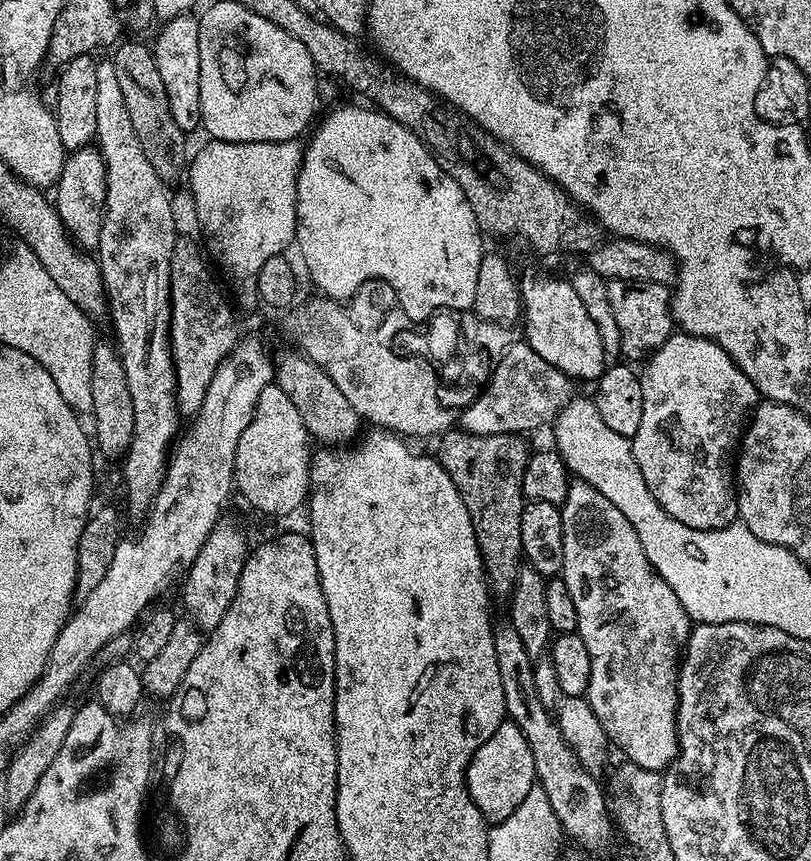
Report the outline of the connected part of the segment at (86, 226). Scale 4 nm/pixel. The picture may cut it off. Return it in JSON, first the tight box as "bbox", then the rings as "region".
{"bbox":[54,147,108,250],"region":[[[99,147],[80,148],[65,159],[60,178],[54,185],[56,212],[64,229],[81,249],[96,250],[100,246],[104,207],[106,206],[106,174],[108,167],[100,154]]]}

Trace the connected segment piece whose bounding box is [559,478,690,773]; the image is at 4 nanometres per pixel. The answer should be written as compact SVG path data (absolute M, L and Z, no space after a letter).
M579 478L573 479L568 486L568 493L564 503L559 505L560 517L562 518L562 554L564 555L564 570L562 578L566 586L570 586L570 594L574 598L574 606L578 609L578 626L576 632L586 642L586 650L590 650L590 686L586 693L588 704L594 710L598 722L602 726L605 737L610 741L611 747L621 752L623 759L629 764L637 764L651 772L663 773L676 757L678 751L676 747L676 703L678 694L676 693L676 678L680 674L680 657L682 649L688 640L690 631L690 621L686 610L678 602L678 598L670 586L652 570L646 554L642 550L642 542L638 542L638 534L634 534L634 526L626 522L626 517L614 502L602 498L594 486L590 486L586 481Z

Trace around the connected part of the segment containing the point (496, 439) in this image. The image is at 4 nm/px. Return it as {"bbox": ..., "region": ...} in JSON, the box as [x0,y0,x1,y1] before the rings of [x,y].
{"bbox":[438,430,530,598],"region":[[[449,430],[439,437],[440,452],[438,459],[446,474],[450,474],[450,482],[458,490],[458,494],[468,507],[472,525],[476,528],[476,541],[480,547],[480,556],[484,559],[484,575],[489,589],[504,598],[511,597],[512,587],[522,567],[522,514],[525,499],[522,490],[522,474],[526,474],[526,462],[530,455],[530,447],[523,435],[490,434],[479,436],[463,430]]]}

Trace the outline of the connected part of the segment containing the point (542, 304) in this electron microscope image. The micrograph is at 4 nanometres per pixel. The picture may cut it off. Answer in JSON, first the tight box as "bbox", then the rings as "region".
{"bbox":[519,276,606,381],"region":[[[528,276],[519,281],[522,305],[523,339],[534,350],[534,354],[546,358],[550,366],[562,370],[573,381],[599,380],[606,367],[606,357],[602,346],[602,334],[594,326],[582,298],[574,294],[571,279],[555,280],[552,276]]]}

